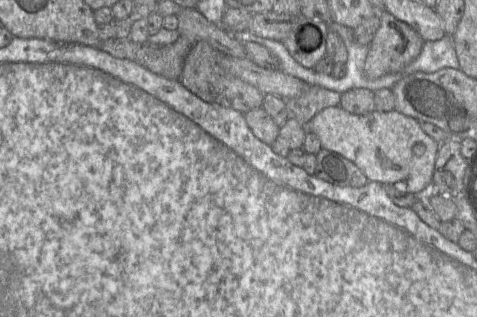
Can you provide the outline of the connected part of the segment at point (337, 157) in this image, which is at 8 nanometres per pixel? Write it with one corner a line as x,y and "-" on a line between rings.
322,148
317,154
315,175
338,186
361,187
369,180
350,160
338,152

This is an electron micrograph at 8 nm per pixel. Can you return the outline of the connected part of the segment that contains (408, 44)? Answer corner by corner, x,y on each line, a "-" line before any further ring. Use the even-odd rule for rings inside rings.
388,11
379,13
381,24
369,45
364,65
364,75
368,79
403,70
419,56
424,44
408,24

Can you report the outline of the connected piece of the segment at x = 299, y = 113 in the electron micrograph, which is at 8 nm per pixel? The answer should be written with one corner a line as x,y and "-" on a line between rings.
310,85
300,96
285,100
288,118
308,125
312,118
323,109
339,106
341,94
318,85

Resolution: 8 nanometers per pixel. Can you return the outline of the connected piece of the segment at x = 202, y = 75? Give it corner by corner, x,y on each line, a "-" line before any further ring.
206,41
194,43
184,61
180,77
183,86
204,102
229,107
242,114
260,108
264,94
253,85
226,73
218,65
218,54
221,53

